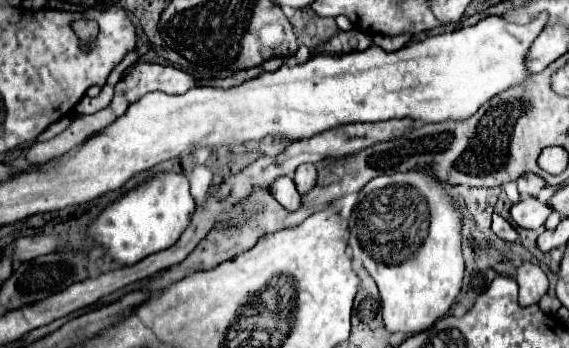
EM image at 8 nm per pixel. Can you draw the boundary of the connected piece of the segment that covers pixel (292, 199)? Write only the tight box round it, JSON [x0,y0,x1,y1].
[270,177,300,211]

